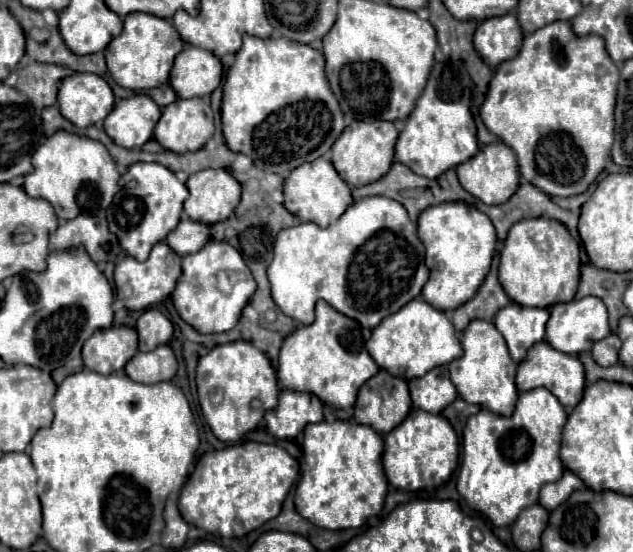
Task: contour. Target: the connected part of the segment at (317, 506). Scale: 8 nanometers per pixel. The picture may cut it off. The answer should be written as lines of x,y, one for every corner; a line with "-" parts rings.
317,422
305,428
301,480
295,490
297,512
315,526
327,530
359,528
369,516
383,510
387,478
381,466
383,438
357,422

